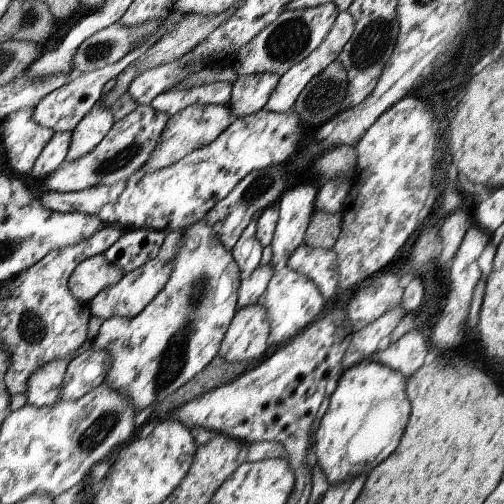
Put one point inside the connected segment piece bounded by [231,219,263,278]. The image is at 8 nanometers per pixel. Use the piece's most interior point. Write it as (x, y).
(247, 253)

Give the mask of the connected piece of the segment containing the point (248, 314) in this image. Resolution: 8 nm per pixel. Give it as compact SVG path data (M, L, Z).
M261 303L237 310L224 339L219 356L226 362L248 362L260 360L269 348L270 322Z

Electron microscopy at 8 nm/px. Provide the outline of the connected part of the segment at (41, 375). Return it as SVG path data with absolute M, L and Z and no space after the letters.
M70 358L52 360L46 366L38 368L38 372L34 372L28 380L27 403L50 408L62 401L60 390L64 386L64 376L66 376L65 373L70 362Z

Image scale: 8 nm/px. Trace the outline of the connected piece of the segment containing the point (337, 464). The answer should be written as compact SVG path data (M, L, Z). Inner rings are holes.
M373 358L342 372L313 438L317 463L330 486L362 474L368 476L399 446L411 416L407 380Z

